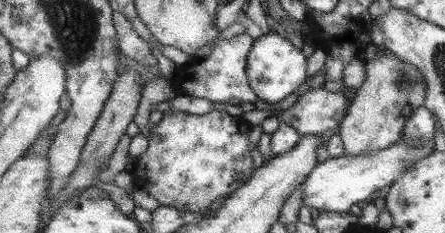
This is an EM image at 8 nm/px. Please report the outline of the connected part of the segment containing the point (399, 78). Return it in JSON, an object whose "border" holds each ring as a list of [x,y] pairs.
{"border":[[[380,54],[379,59],[367,62],[367,81],[351,97],[347,116],[338,132],[344,140],[346,154],[367,155],[401,141],[407,120],[425,104],[426,94],[427,81],[415,64],[392,54]]]}

